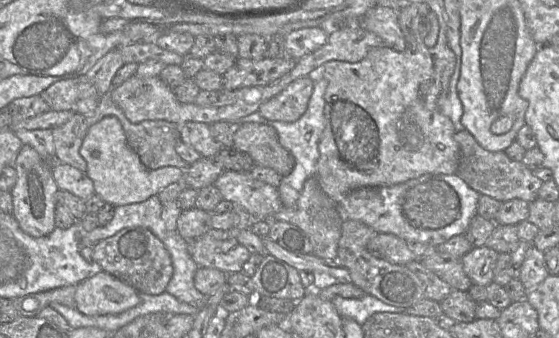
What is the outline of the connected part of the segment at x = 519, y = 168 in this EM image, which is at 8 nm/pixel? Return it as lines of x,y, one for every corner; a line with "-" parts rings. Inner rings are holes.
466,129
455,132
454,139
460,148
456,174
470,188
480,195
487,195
500,202
521,199
530,203
538,198
538,191
543,181
537,178
522,161
511,160
504,151
485,150

